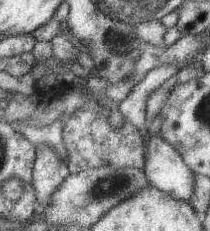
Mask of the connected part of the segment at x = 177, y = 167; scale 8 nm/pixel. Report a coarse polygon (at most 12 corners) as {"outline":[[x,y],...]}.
{"outline":[[158,133],[147,135],[148,184],[177,200],[192,193],[193,173]]}

